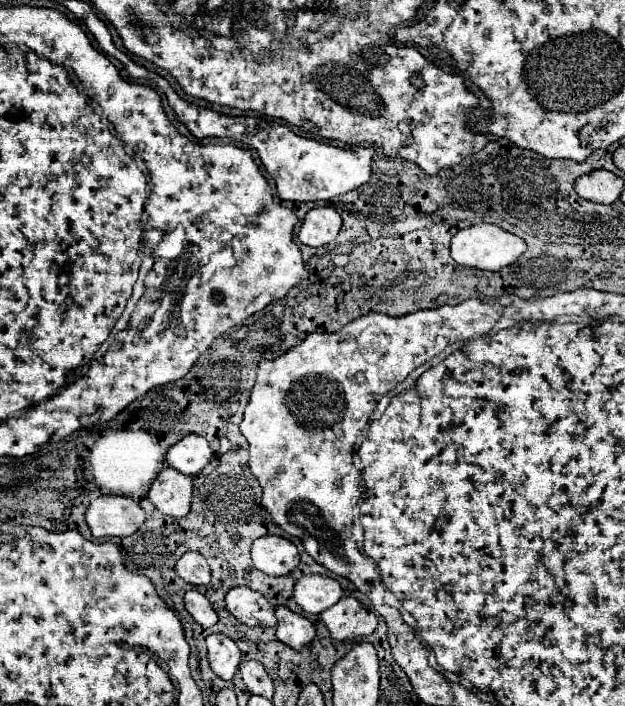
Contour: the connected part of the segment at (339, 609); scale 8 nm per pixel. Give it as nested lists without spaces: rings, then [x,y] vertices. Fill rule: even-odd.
[[[352,596],[340,598],[334,606],[326,608],[320,618],[330,630],[330,636],[338,642],[368,636],[376,630],[378,624],[376,616]]]

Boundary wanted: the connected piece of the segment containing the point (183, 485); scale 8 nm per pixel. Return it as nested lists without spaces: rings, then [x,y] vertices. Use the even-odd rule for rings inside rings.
[[[164,468],[154,480],[148,500],[162,512],[174,518],[184,518],[190,512],[192,502],[192,478],[174,470]]]

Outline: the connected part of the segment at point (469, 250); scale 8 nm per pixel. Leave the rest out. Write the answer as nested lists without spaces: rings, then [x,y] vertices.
[[[478,224],[478,226],[458,230],[452,236],[452,246],[450,246],[450,254],[458,264],[478,268],[478,270],[500,270],[508,264],[514,264],[524,250],[526,250],[526,242],[522,238],[494,224]]]

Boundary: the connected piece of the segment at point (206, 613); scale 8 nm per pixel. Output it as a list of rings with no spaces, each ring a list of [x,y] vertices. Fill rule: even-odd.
[[[190,590],[184,596],[184,604],[186,610],[190,612],[190,616],[204,628],[210,628],[218,622],[218,614],[214,610],[214,606],[208,602],[208,598],[204,594],[200,594],[198,590]]]

